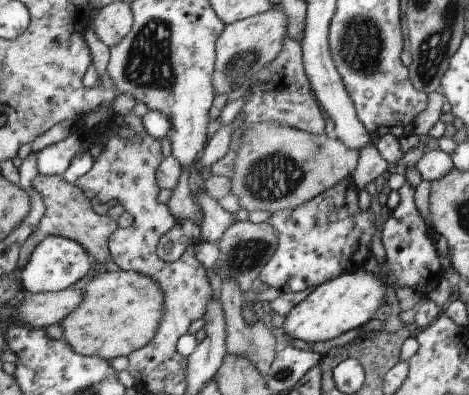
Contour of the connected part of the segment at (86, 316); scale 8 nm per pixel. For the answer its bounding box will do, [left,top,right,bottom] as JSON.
[59,269,162,360]

